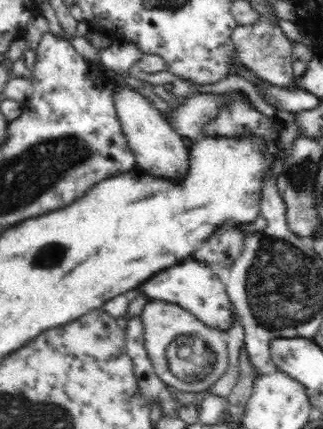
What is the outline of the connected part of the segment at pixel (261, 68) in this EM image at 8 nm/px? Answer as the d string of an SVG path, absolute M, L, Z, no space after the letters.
M265 17L249 26L238 25L231 35L234 50L241 59L241 63L251 69L258 77L280 88L295 90L293 80L293 56L291 55L294 42L280 34L279 26L271 24Z

